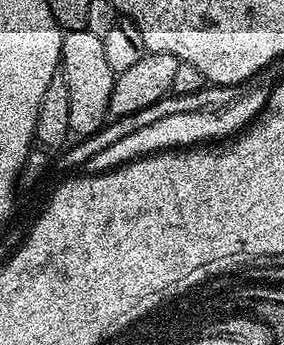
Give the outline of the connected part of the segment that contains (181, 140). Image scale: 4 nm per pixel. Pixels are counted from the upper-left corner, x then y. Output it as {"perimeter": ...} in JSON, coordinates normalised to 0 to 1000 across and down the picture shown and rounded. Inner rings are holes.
{"perimeter":[[[845,275],[838,287],[803,299],[796,310],[761,313],[746,325],[658,325],[651,330],[585,333],[433,403],[415,403],[391,426],[345,441],[327,458],[310,461],[289,481],[292,499],[310,507],[370,501],[391,490],[423,487],[489,455],[532,452],[549,441],[637,432],[746,414],[754,403],[803,403],[838,383],[866,374],[926,325],[940,301],[915,299],[894,316],[894,275]]]}

